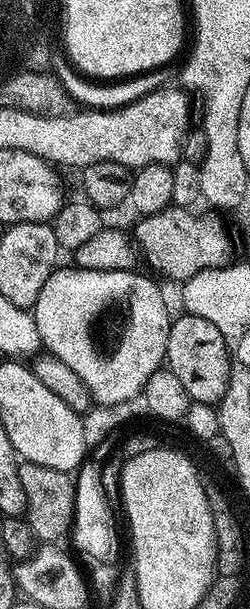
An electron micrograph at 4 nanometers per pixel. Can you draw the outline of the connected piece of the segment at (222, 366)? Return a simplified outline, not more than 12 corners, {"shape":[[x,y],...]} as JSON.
{"shape":[[181,314],[165,359],[190,401],[220,405],[233,361],[215,322]]}

